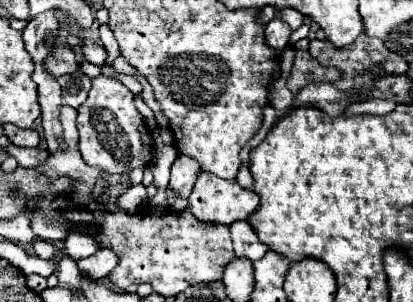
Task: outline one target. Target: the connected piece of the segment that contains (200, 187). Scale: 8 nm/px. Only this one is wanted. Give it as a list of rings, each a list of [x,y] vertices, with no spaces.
[[[198,172],[194,190],[188,198],[188,210],[198,220],[232,224],[234,220],[246,220],[260,204],[260,198],[252,190],[244,190],[238,182],[218,178],[216,174]]]

